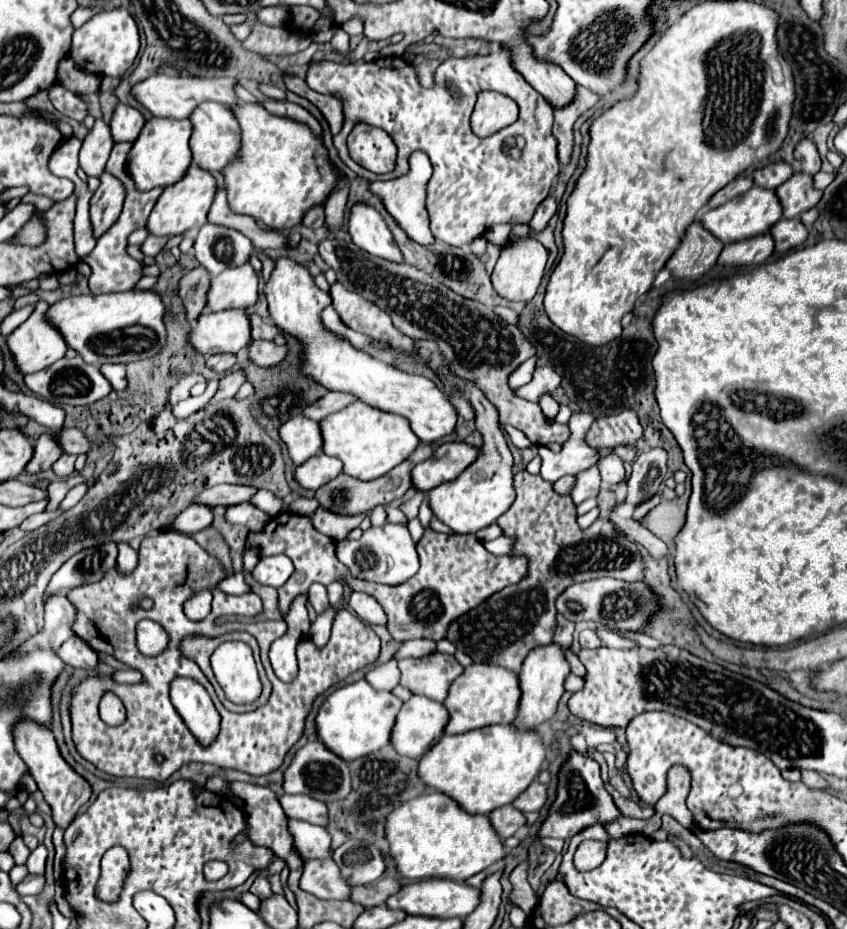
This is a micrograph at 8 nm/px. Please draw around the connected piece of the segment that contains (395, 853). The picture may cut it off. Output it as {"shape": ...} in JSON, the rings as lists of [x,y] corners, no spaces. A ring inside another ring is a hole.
{"shape":[[[436,791],[396,807],[386,821],[386,839],[390,843],[390,855],[396,859],[398,871],[406,879],[448,877],[466,881],[506,857],[504,845],[488,815],[470,815],[452,797]]]}

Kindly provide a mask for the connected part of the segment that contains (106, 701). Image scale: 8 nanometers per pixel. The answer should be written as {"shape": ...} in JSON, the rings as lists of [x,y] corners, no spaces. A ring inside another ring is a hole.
{"shape":[[[106,693],[99,703],[100,719],[106,725],[120,725],[126,721],[126,707],[114,693]]]}

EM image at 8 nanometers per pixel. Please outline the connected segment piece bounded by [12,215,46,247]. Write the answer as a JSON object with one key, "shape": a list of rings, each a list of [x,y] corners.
{"shape":[[[36,215],[36,219],[30,219],[30,223],[26,223],[12,239],[16,239],[22,245],[30,245],[30,247],[42,245],[46,239],[46,227],[42,225],[40,215]]]}

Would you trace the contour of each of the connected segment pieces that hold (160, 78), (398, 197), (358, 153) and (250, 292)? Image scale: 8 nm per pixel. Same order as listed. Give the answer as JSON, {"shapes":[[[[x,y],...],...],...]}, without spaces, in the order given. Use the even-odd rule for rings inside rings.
{"shapes":[[[[158,73],[158,75],[152,75],[150,79],[134,85],[132,93],[154,117],[186,119],[204,101],[216,101],[216,103],[222,103],[222,105],[238,105],[238,97],[236,97],[236,91],[234,91],[236,83],[238,81],[232,79],[232,77],[202,79],[202,77],[188,77],[188,75]]],[[[422,151],[414,153],[410,157],[410,161],[412,161],[412,165],[406,175],[390,179],[390,181],[374,181],[374,183],[370,183],[370,189],[382,197],[386,209],[400,223],[400,227],[406,233],[410,233],[410,239],[426,245],[426,243],[434,241],[434,237],[430,233],[430,217],[428,217],[428,209],[426,209],[426,185],[432,177],[432,165],[430,165],[428,155]]],[[[357,123],[348,137],[348,150],[358,165],[372,173],[390,173],[394,169],[396,147],[382,129]]],[[[246,263],[242,267],[226,269],[222,275],[212,277],[208,311],[222,309],[248,309],[258,299],[258,275]]]]}

